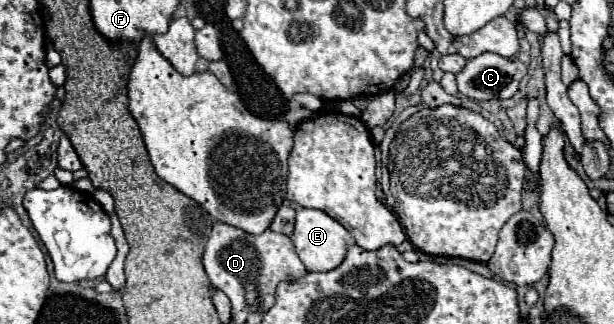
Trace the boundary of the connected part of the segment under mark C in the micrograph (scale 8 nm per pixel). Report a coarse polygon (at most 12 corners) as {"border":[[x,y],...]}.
{"border":[[486,52],[456,74],[474,100],[512,98],[526,66]]}

